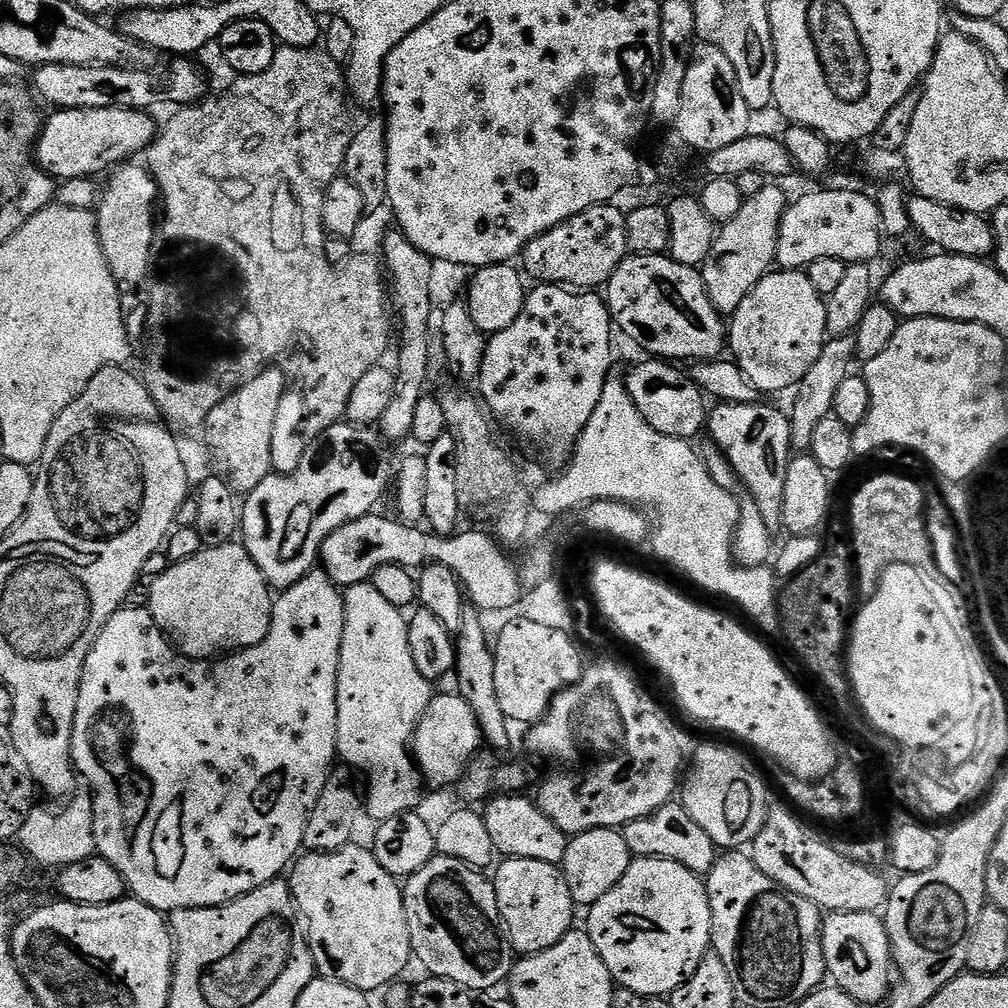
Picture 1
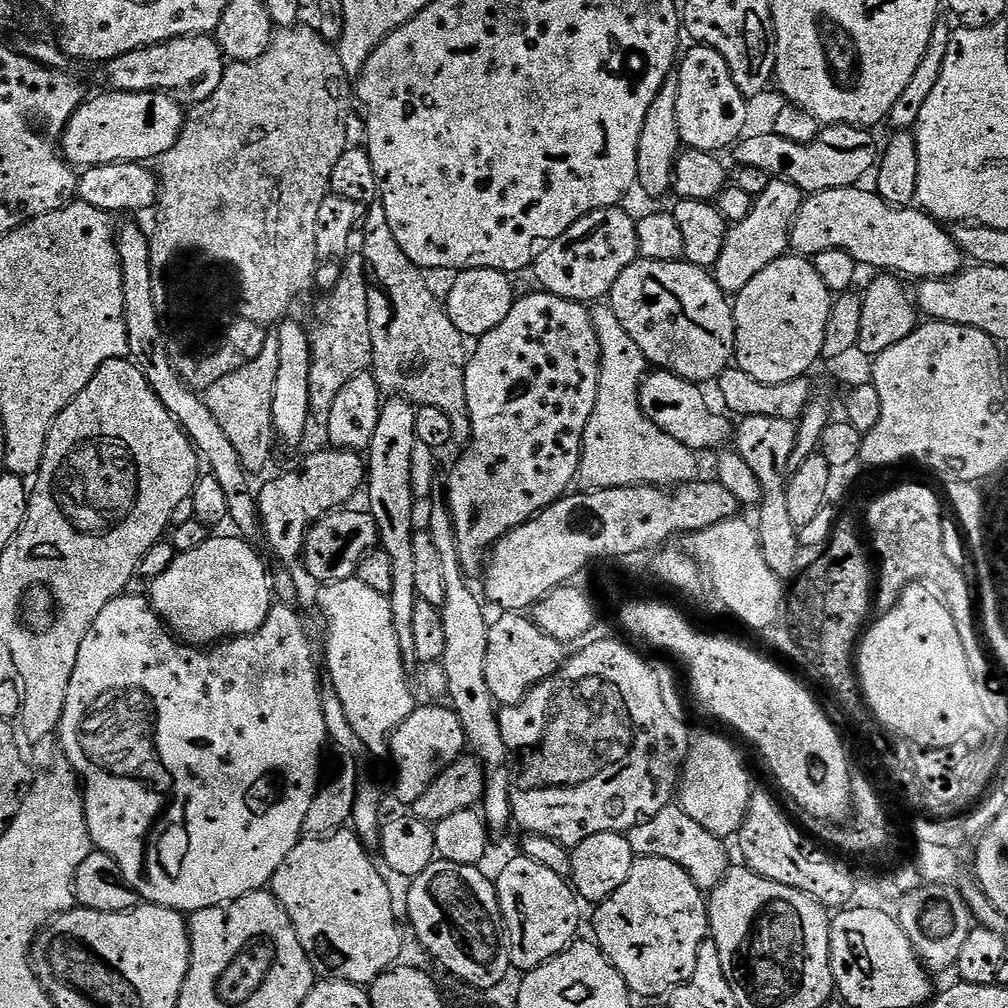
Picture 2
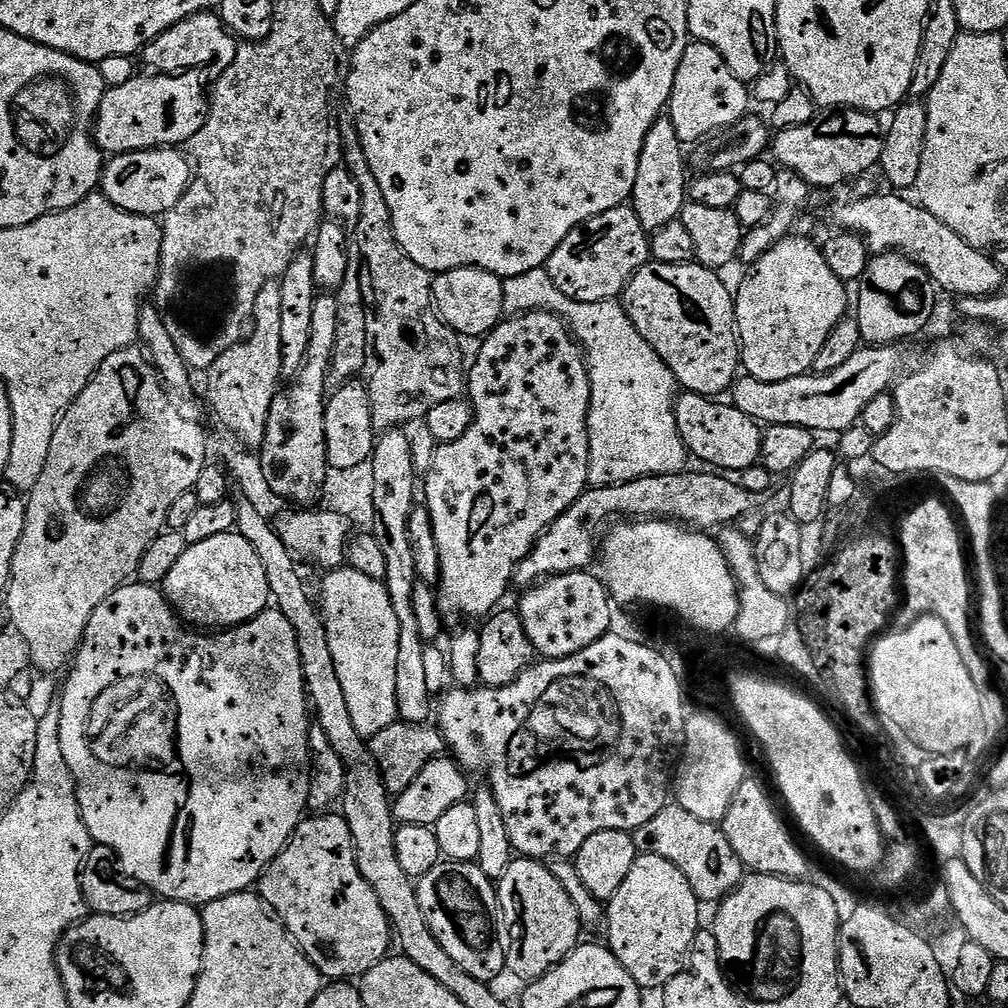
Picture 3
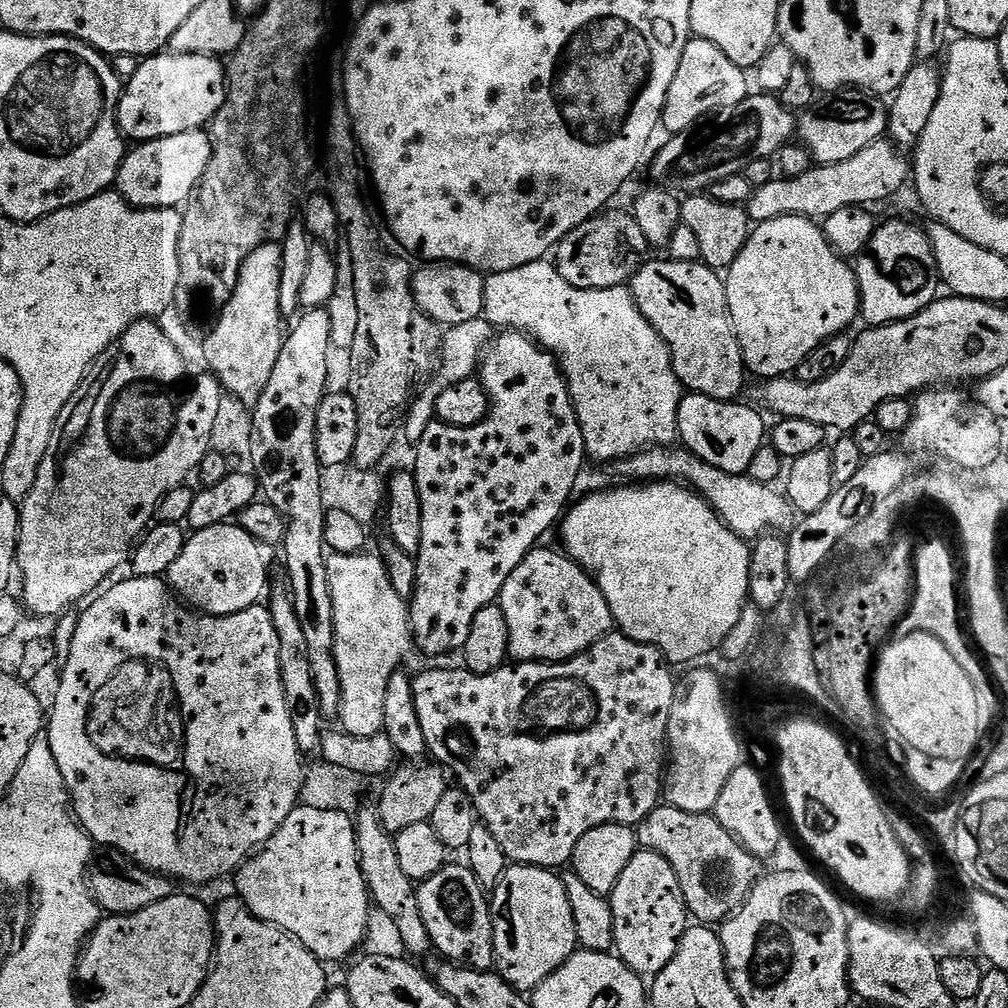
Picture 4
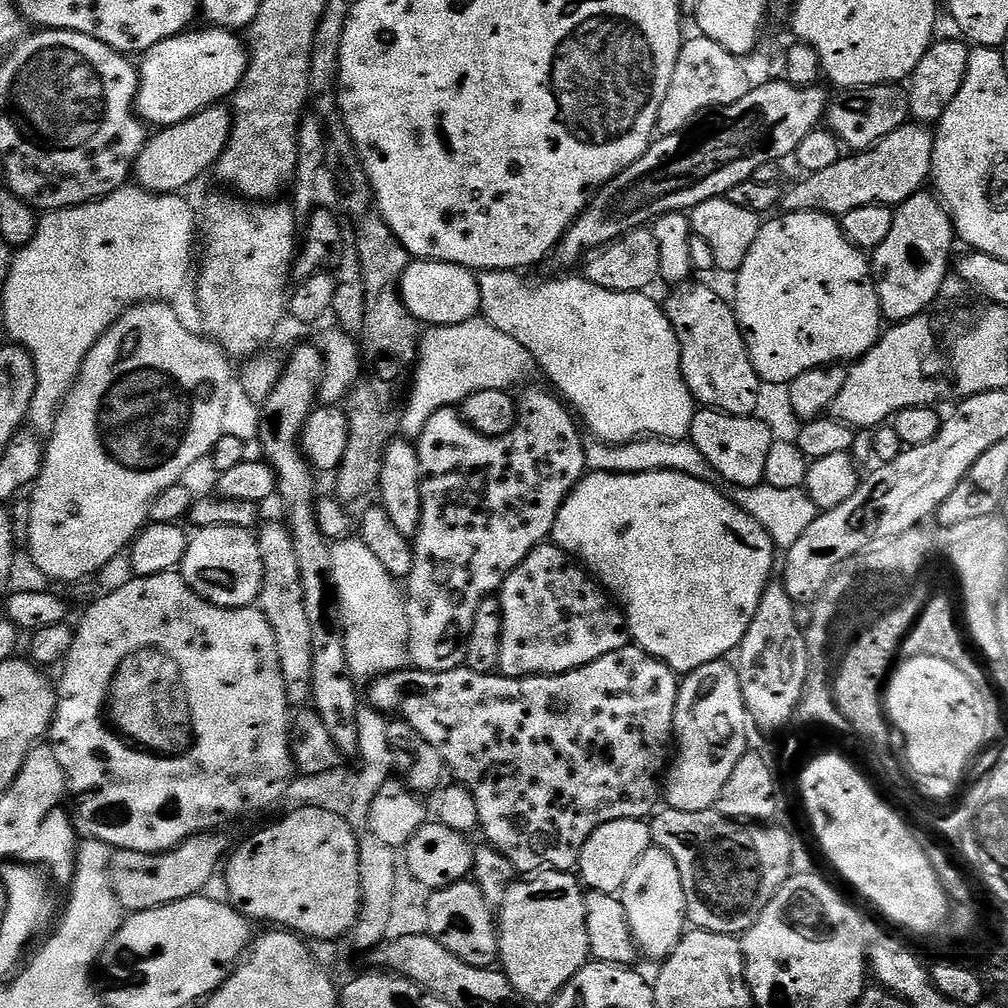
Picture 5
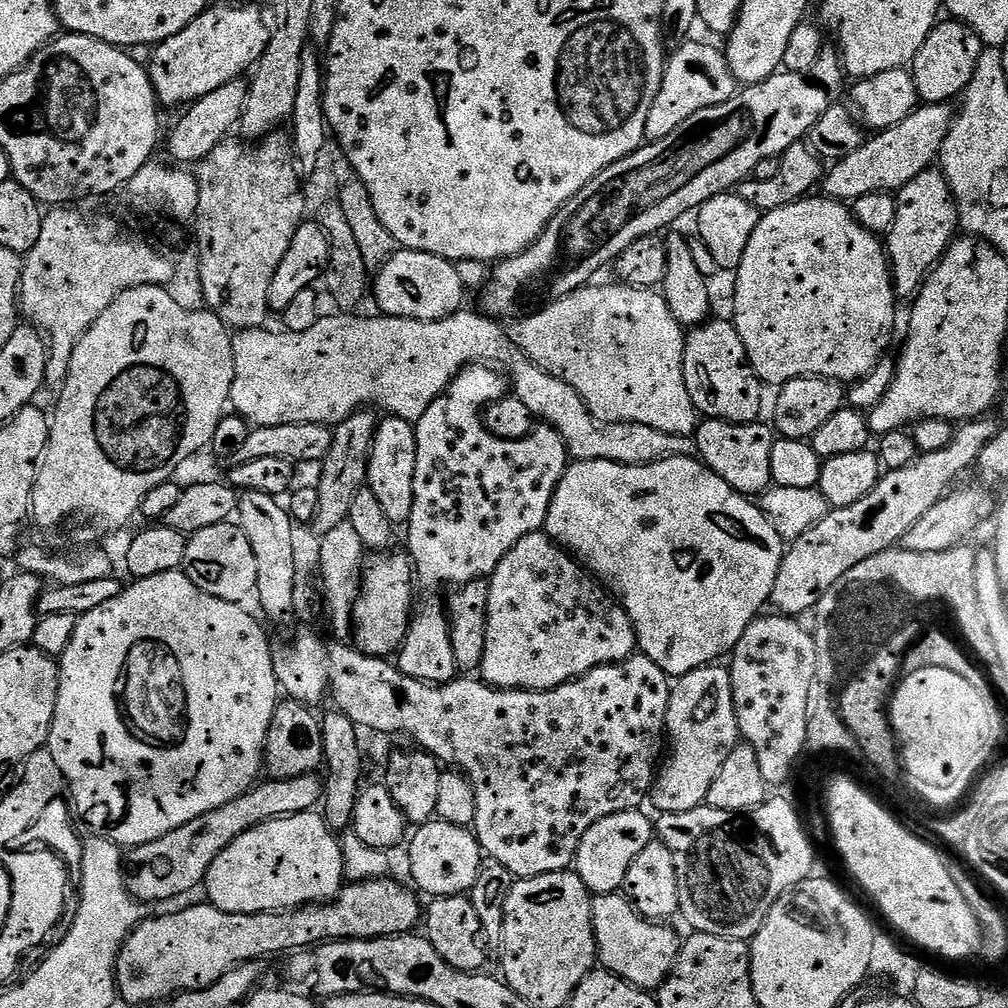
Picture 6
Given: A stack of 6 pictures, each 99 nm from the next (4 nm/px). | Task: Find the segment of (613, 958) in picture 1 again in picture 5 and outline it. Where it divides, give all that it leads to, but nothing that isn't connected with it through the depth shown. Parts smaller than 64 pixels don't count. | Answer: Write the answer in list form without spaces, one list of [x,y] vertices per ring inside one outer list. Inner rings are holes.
[[[648,848],[646,854],[634,862],[634,870],[630,870],[626,882],[621,886],[618,899],[624,907],[632,931],[632,941],[636,943],[639,955],[649,956],[655,962],[667,960],[684,936],[688,918],[682,874],[678,874],[674,858],[670,858],[670,854],[661,848]]]

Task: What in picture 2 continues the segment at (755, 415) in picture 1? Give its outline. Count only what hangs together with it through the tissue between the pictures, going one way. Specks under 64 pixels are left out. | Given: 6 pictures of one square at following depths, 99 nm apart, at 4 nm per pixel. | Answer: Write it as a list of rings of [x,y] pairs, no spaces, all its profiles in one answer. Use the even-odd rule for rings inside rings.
[[[746,416],[739,421],[734,432],[735,451],[746,458],[750,470],[754,470],[758,482],[762,482],[764,498],[758,505],[760,524],[755,525],[756,533],[760,535],[762,558],[766,558],[766,566],[770,566],[770,570],[774,570],[774,574],[782,578],[788,578],[788,575],[791,577],[797,571],[796,563],[802,553],[799,531],[796,523],[790,519],[790,510],[786,506],[786,485],[789,478],[786,466],[790,463],[790,450],[794,450],[795,437],[796,424],[782,418]]]

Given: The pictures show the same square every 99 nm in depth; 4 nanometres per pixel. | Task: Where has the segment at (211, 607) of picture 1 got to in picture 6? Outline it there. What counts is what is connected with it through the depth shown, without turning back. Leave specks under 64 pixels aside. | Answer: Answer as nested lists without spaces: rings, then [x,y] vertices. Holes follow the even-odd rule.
[[[236,522],[207,526],[207,528],[189,535],[183,567],[186,569],[188,577],[203,592],[214,598],[222,598],[226,602],[239,604],[247,601],[247,596],[251,597],[256,591],[258,562],[254,562],[254,550],[250,550],[250,538],[246,538],[246,534]]]

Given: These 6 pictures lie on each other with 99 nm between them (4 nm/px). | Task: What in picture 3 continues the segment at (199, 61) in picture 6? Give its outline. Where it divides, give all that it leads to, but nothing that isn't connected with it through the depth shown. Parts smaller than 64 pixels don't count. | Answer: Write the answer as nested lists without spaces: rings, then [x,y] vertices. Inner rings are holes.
[[[147,74],[136,76],[117,88],[109,87],[104,93],[100,109],[96,115],[94,135],[96,145],[101,152],[112,156],[124,152],[150,151],[152,148],[173,148],[187,145],[202,130],[208,120],[209,97],[206,88],[200,85],[199,75],[196,74]]]

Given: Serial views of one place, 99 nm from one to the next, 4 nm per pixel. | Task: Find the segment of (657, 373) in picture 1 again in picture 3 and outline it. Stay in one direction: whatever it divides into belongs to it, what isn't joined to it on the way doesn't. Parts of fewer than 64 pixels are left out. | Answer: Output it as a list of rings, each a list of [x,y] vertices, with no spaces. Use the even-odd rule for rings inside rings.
[[[684,392],[676,402],[676,421],[682,442],[688,447],[689,453],[700,460],[705,460],[705,465],[716,470],[723,470],[728,474],[739,474],[746,471],[751,464],[760,460],[760,442],[762,439],[761,425],[751,420],[742,410],[738,410],[731,402],[724,402],[716,398],[699,396],[696,392]]]

